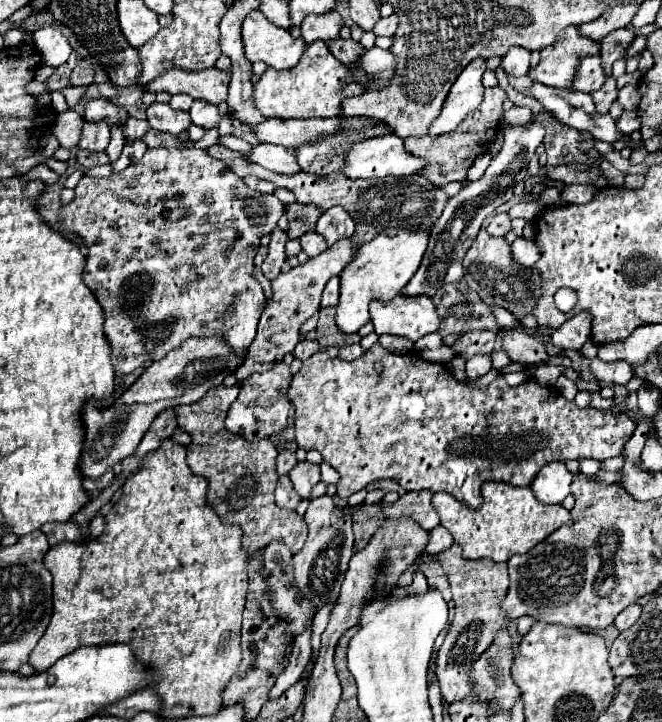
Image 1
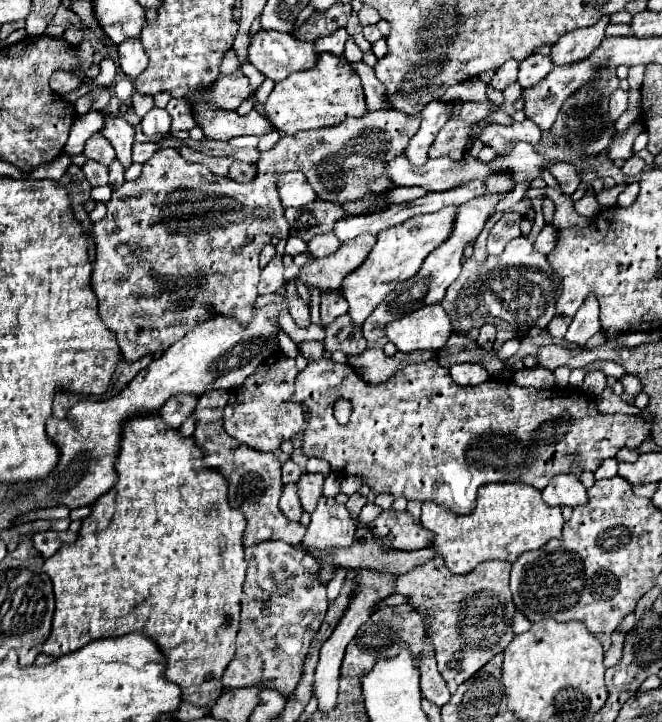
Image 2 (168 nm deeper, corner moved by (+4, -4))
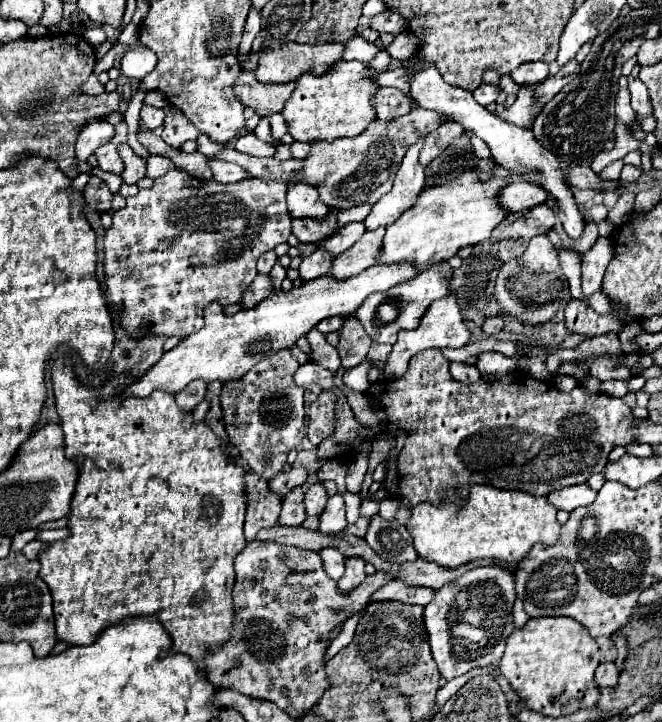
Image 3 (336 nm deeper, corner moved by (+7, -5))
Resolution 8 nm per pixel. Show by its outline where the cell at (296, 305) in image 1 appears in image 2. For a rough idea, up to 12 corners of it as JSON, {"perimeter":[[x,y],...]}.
{"perimeter":[[362,233],[302,267],[310,287],[340,289],[368,257],[376,235]]}

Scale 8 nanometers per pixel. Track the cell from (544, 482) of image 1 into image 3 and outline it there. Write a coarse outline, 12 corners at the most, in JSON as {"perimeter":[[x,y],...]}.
{"perimeter":[[587,484],[567,486],[547,496],[557,510],[575,510],[595,500]]}

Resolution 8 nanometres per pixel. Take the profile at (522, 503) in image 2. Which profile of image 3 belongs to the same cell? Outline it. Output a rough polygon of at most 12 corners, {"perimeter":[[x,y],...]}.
{"perimeter":[[475,484],[413,506],[417,554],[457,568],[557,542],[543,496]]}

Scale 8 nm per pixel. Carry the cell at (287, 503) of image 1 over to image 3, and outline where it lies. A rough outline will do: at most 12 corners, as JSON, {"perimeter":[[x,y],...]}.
{"perimeter":[[295,486],[283,498],[279,524],[301,526],[307,514],[303,488]]}

